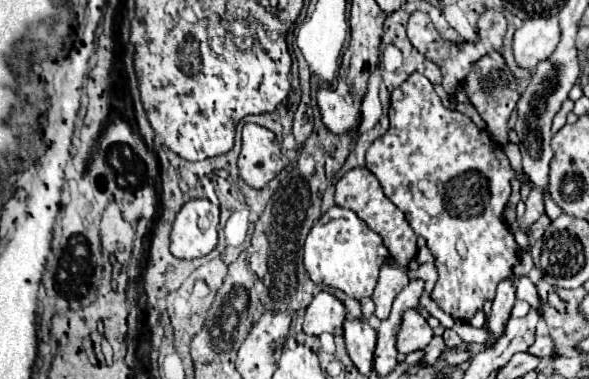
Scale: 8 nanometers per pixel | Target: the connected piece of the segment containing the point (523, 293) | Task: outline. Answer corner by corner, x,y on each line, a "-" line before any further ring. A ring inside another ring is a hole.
527,276
517,282
517,298
529,302
533,308
539,308
539,304
541,304
541,302
539,302
537,288
533,286
533,282
531,282

